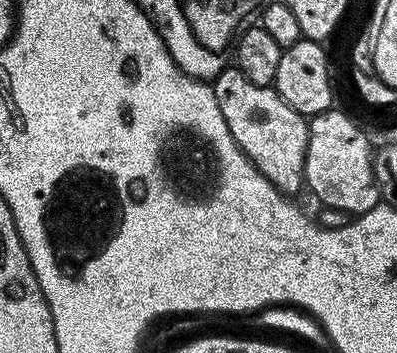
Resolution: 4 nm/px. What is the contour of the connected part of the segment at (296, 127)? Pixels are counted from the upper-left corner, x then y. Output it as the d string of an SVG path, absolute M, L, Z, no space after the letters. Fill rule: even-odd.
M234 65L224 67L223 72L214 79L213 86L217 105L221 105L221 113L225 117L225 125L229 125L233 141L237 141L251 164L284 195L295 197L299 190L302 192L305 187L303 170L308 120L294 111L274 86L253 85L253 81L249 81L245 73L241 73Z

